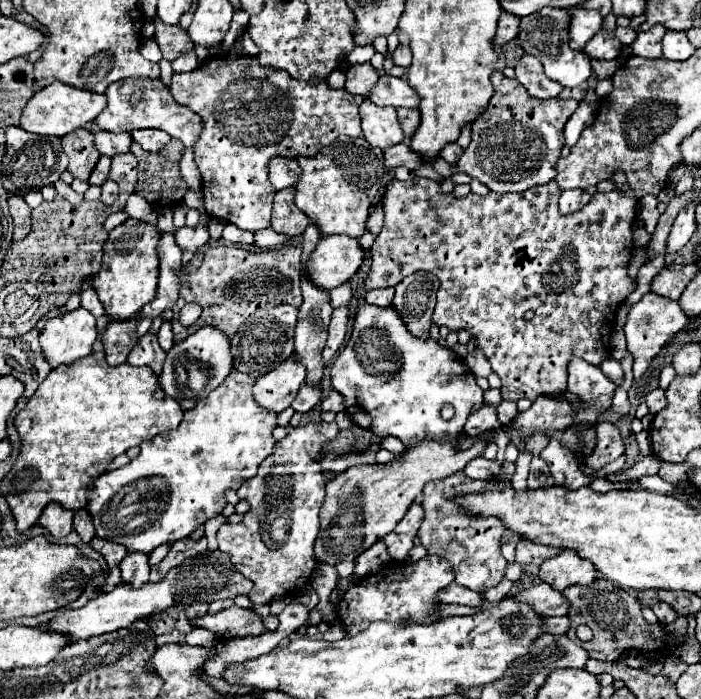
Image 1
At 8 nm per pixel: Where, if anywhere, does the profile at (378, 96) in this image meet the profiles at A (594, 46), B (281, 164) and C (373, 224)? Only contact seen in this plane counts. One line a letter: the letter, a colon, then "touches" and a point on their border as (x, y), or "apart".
A: apart
B: apart
C: apart

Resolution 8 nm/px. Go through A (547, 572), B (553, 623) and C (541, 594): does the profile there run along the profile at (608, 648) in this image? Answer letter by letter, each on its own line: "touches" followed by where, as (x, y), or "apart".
A: touches (579, 583)
B: touches (569, 623)
C: touches (569, 602)

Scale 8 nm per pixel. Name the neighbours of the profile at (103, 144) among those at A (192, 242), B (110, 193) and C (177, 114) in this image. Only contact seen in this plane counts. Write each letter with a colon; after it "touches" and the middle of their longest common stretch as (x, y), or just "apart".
A: apart
B: apart
C: touches (110, 130)

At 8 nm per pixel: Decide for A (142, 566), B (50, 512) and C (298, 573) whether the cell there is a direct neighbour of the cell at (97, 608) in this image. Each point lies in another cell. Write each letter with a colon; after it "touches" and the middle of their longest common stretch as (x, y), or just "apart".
A: touches (135, 585)
B: apart
C: touches (238, 570)

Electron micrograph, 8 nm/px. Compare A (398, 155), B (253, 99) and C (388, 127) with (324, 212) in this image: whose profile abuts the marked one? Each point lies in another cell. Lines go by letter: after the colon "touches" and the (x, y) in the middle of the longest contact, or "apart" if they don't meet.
A: touches (385, 161)
B: touches (317, 151)
C: touches (372, 144)

